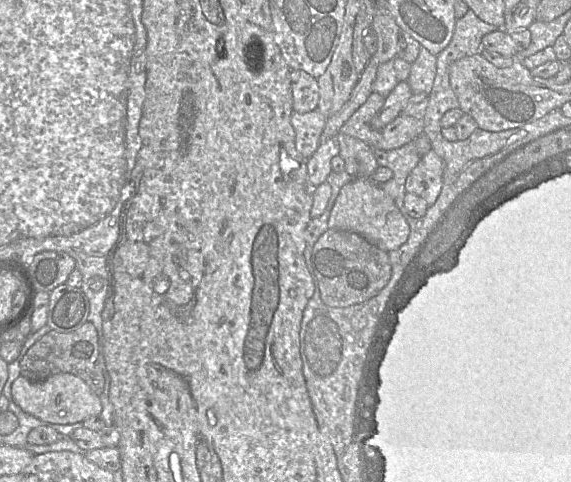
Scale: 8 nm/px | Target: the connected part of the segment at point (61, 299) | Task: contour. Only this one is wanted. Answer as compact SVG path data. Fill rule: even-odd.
M64 283L50 292L47 325L58 332L72 332L88 321L89 300L81 288Z

